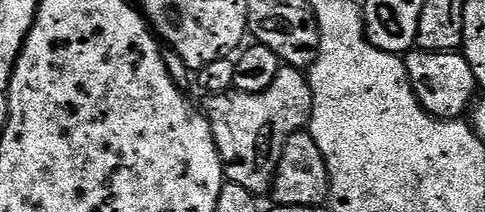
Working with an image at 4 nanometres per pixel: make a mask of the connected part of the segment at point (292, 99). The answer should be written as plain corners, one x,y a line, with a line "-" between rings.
281,65
274,84
266,92
213,94
207,101
206,117
224,165
225,179
250,188
258,196
267,195
276,178
286,140
292,134
301,133
312,116
312,93
305,71

